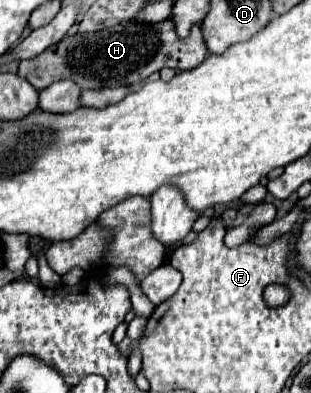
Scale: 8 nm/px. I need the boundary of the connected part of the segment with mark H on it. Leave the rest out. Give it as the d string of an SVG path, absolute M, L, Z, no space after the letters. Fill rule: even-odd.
M172 19L162 23L138 23L132 21L128 25L118 27L104 27L96 33L74 33L62 39L60 43L48 47L42 55L34 59L20 61L18 75L26 79L34 89L42 91L54 81L70 79L80 89L104 89L104 87L132 87L134 83L142 83L152 73L160 71L162 67L172 69L192 69L204 61L208 55L200 25L190 29L186 39L180 39L176 33L176 25ZM62 61L64 61L64 75L62 75Z

